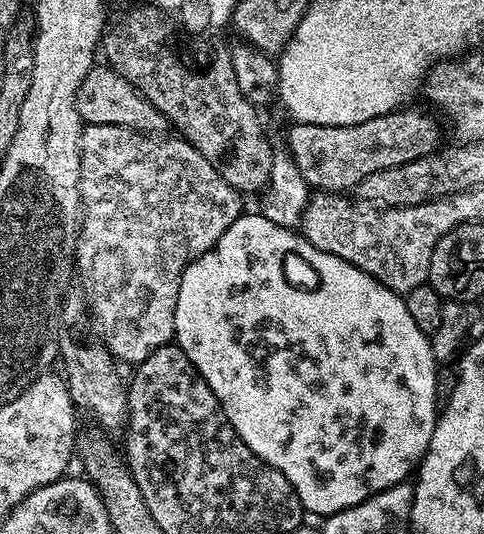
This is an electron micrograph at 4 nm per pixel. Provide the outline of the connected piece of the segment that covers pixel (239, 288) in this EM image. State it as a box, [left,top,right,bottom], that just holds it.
[175,213,439,517]

